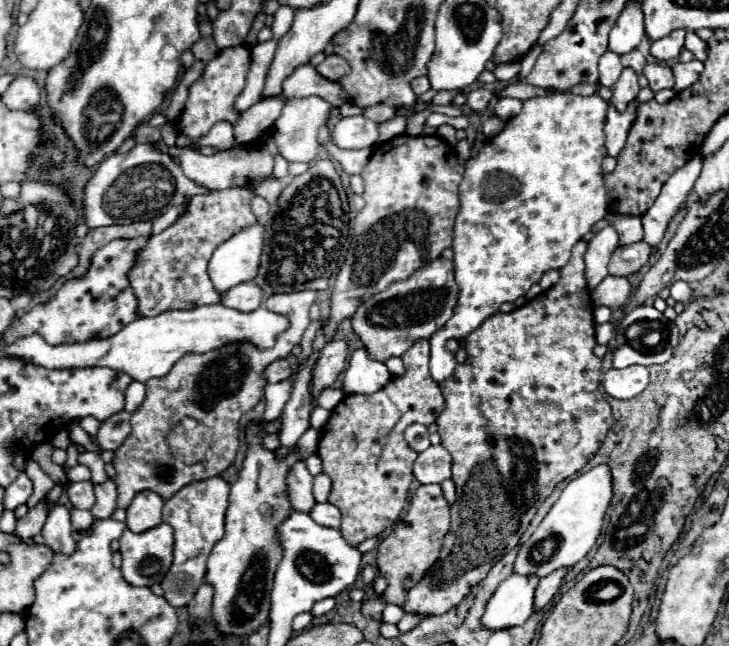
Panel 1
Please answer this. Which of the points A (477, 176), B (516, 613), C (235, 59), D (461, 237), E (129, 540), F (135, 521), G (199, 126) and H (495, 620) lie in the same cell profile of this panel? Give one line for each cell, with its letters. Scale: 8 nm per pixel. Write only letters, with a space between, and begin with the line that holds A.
A D
B H
C G
E
F

